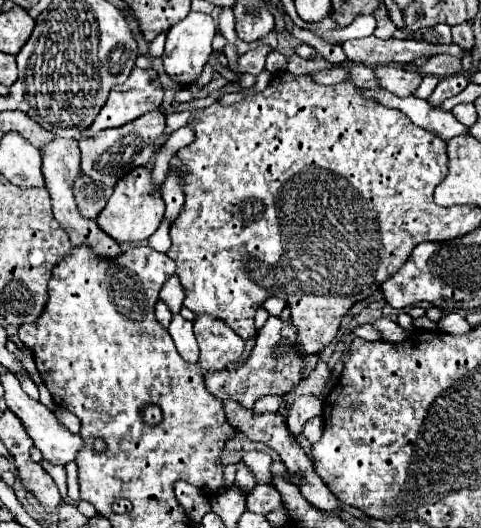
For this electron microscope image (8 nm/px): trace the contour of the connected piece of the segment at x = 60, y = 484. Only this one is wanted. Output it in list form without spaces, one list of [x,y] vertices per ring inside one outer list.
[[[46,460],[41,461],[42,467],[54,480],[58,491],[62,498],[68,495],[67,492],[67,478],[64,466],[55,466]]]

